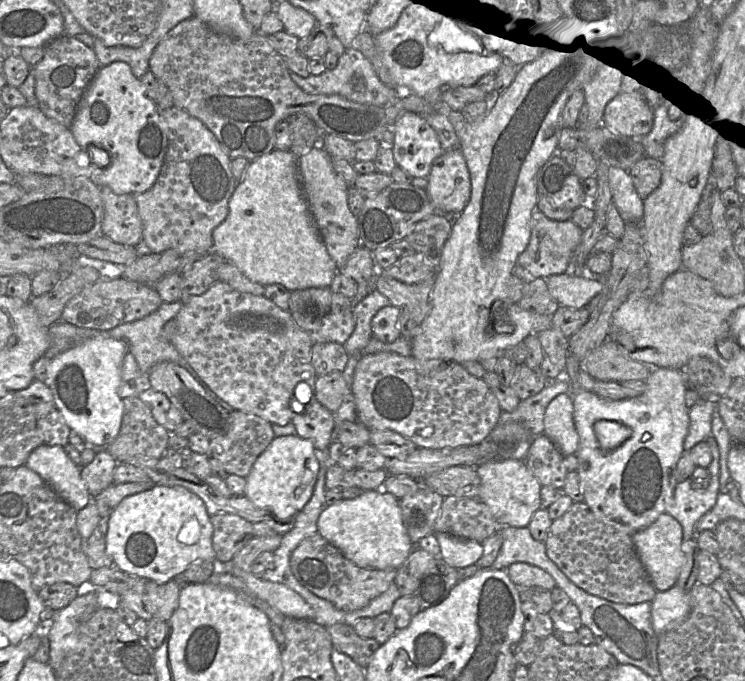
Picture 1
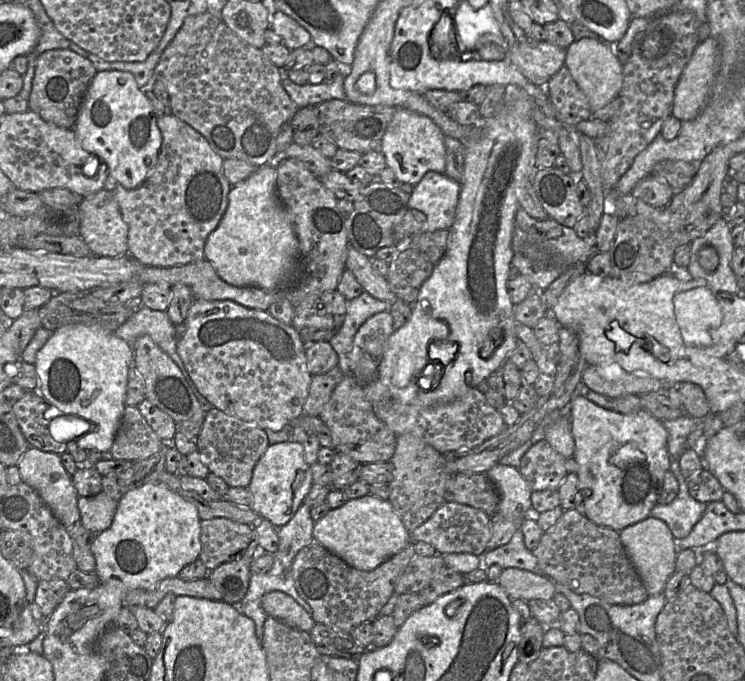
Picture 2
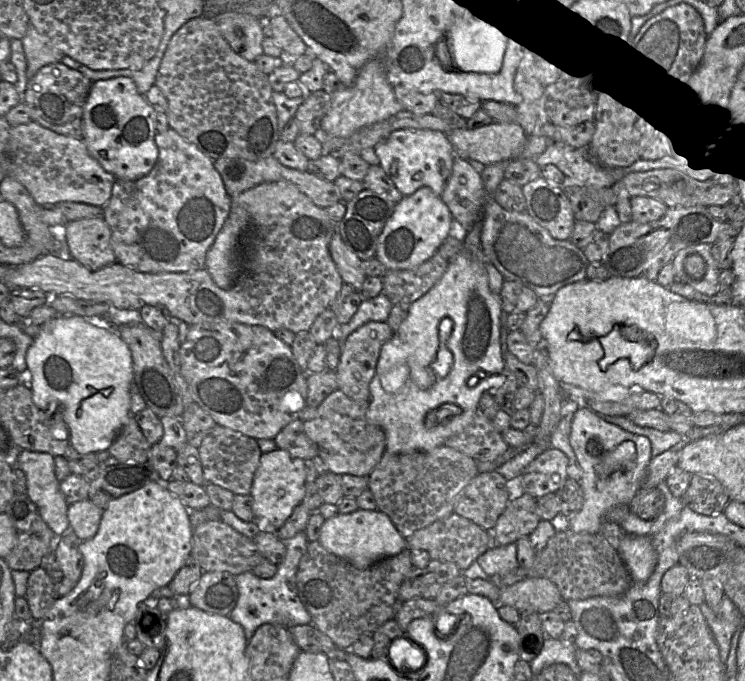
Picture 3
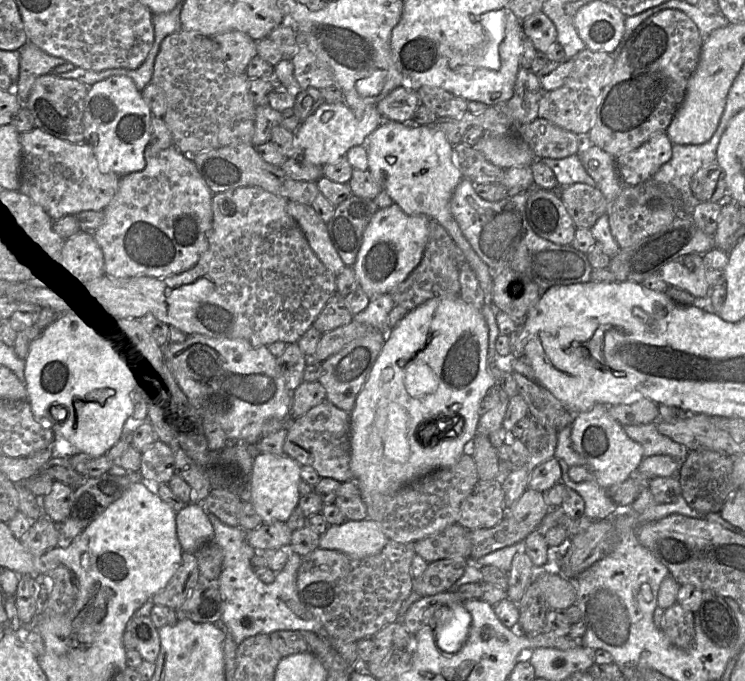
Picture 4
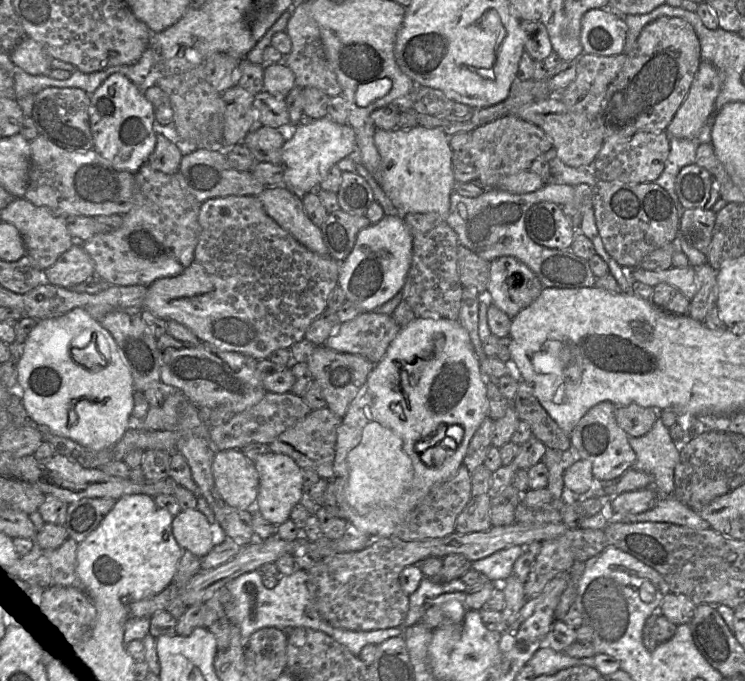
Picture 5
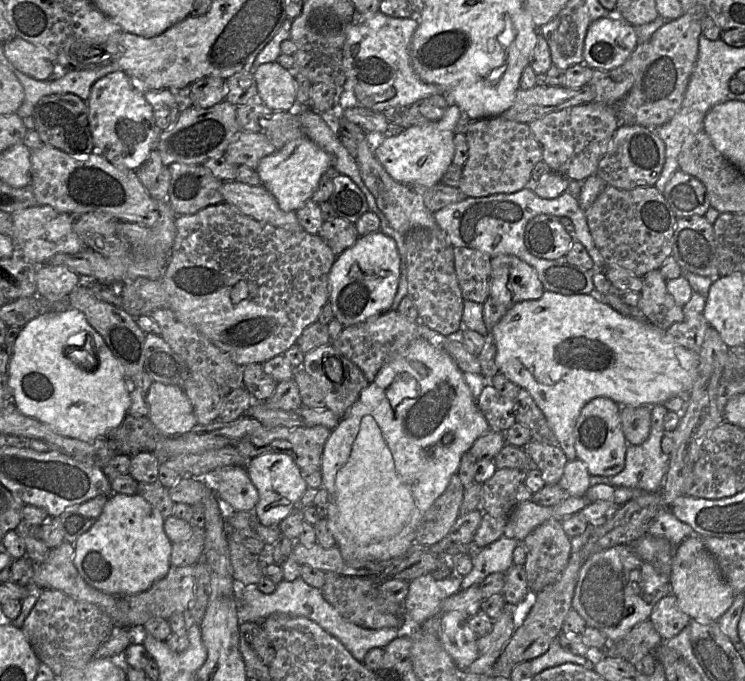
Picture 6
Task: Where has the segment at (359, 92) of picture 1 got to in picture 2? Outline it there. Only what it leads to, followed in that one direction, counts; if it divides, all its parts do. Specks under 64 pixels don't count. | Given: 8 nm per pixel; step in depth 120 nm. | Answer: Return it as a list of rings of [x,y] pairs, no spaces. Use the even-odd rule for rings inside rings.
[[[342,66],[342,73],[333,82],[298,85],[292,82],[287,76],[286,79],[283,79],[282,85],[299,108],[317,106],[331,99],[346,100],[344,80],[349,73],[350,67]]]

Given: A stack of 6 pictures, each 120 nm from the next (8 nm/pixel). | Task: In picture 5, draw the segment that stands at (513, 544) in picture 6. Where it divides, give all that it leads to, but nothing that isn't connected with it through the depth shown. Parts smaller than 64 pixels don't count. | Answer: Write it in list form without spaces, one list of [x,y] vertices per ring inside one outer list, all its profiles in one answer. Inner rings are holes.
[[[521,546],[499,550],[492,555],[471,563],[471,569],[485,574],[495,585],[513,574],[513,565],[523,552]]]

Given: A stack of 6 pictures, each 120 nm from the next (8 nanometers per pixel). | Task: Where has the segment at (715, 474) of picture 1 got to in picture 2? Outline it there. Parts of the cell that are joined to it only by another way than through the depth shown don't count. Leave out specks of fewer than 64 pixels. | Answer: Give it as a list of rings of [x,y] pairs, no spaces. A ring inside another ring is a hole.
[[[679,459],[672,460],[670,471],[678,480],[678,495],[670,504],[657,503],[652,509],[650,517],[664,521],[674,538],[681,539],[687,537],[701,519],[707,504],[696,501],[689,494],[688,482],[680,471]]]

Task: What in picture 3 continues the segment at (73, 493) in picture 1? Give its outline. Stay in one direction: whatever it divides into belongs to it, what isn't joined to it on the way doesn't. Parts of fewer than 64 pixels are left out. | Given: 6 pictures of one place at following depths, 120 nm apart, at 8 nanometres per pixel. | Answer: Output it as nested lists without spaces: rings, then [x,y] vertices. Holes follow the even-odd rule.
[[[22,450],[16,466],[27,475],[27,494],[56,537],[70,530],[68,507],[55,473],[55,456],[47,452]]]

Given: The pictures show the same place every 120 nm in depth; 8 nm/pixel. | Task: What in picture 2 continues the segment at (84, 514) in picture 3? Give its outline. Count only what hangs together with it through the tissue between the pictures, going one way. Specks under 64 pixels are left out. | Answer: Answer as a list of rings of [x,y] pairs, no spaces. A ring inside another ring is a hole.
[[[101,492],[90,497],[79,497],[78,508],[82,525],[94,534],[108,529],[113,521],[118,501]]]

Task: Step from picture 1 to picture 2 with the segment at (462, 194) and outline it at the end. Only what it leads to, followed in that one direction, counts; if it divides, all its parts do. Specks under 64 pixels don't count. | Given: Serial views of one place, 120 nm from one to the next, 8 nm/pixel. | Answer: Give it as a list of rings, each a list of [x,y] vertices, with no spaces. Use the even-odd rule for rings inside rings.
[[[427,172],[410,193],[407,211],[395,228],[397,242],[406,242],[412,235],[423,232],[450,229],[454,223],[460,192],[460,182],[448,177],[445,173]]]

